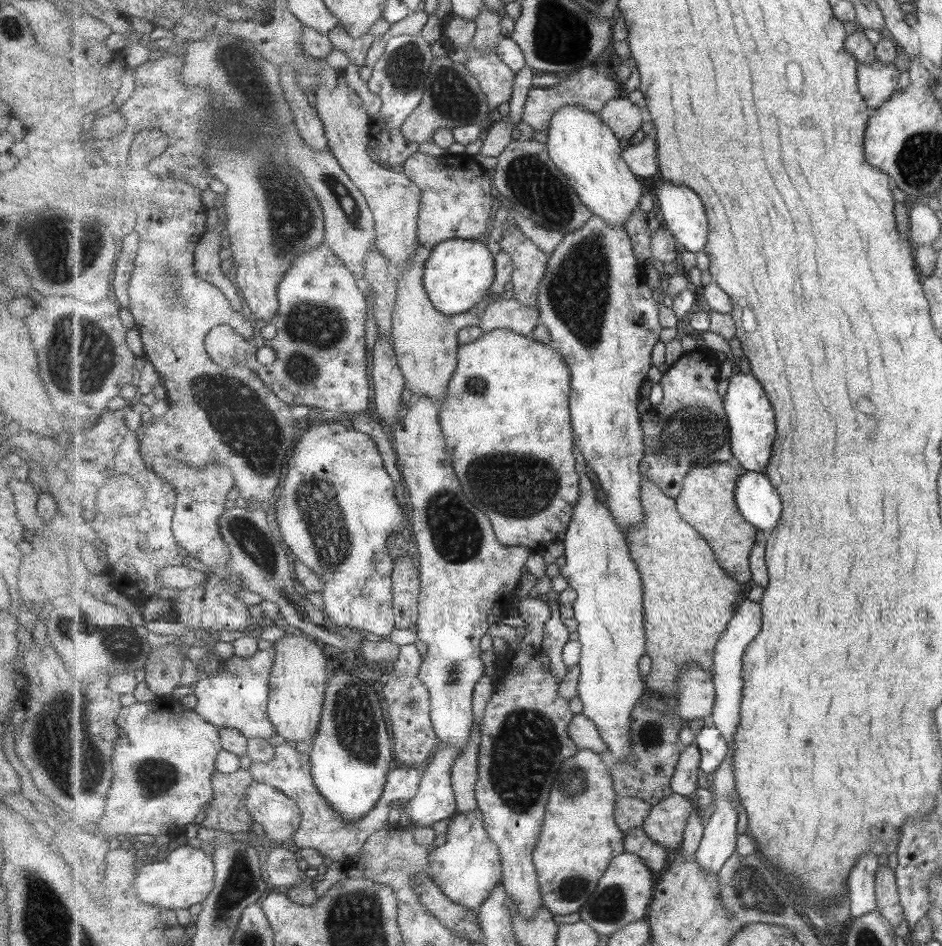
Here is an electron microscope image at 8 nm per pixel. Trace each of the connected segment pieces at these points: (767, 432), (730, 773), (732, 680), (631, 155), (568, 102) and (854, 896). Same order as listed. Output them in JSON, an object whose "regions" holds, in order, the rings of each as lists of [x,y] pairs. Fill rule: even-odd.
{"regions":[[[[735,372],[730,378],[727,394],[724,396],[726,411],[732,428],[732,450],[740,464],[751,472],[763,472],[774,456],[774,444],[778,437],[778,423],[773,403],[762,382],[751,372]]],[[[732,756],[731,758],[727,758],[727,761],[719,767],[719,770],[715,773],[713,782],[713,786],[715,786],[715,795],[713,796],[716,807],[706,823],[704,839],[695,855],[696,861],[703,870],[712,872],[712,874],[719,874],[722,872],[722,868],[725,866],[727,860],[729,860],[729,857],[734,855],[735,848],[737,848],[737,820],[739,820],[739,812],[735,806],[738,806],[736,804],[737,801],[742,805],[736,789]]],[[[745,599],[737,608],[734,619],[730,622],[726,632],[722,634],[720,642],[718,642],[715,653],[715,671],[714,683],[716,684],[717,700],[713,713],[714,725],[721,730],[722,735],[728,738],[734,752],[734,732],[738,729],[743,700],[743,660],[746,654],[746,648],[759,636],[762,632],[764,623],[764,614],[761,603],[751,602]]],[[[649,134],[643,141],[636,145],[625,146],[623,158],[639,177],[649,178],[660,171],[660,164],[657,160],[657,146],[655,146],[655,135]]],[[[594,66],[584,67],[567,82],[558,83],[556,86],[547,88],[529,88],[522,120],[535,131],[549,131],[553,115],[559,113],[559,110],[563,107],[571,107],[571,105],[583,107],[583,109],[595,115],[600,115],[610,100],[621,98],[622,95],[621,84],[615,77],[607,78],[605,74],[599,74]]],[[[866,852],[850,874],[848,895],[851,899],[852,916],[861,917],[876,911],[876,869],[875,854]]]]}

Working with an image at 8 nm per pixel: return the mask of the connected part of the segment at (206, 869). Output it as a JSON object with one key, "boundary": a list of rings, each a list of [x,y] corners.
{"boundary":[[[185,845],[169,851],[164,861],[141,865],[136,874],[136,887],[143,902],[167,910],[181,910],[206,900],[215,888],[215,875],[213,855]]]}

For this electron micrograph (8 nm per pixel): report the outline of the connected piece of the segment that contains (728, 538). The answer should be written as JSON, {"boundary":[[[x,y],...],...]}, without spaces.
{"boundary":[[[727,462],[692,468],[686,476],[682,493],[676,499],[682,517],[707,540],[721,567],[741,585],[752,580],[750,557],[759,532],[744,517],[736,500],[738,482],[743,473]]]}

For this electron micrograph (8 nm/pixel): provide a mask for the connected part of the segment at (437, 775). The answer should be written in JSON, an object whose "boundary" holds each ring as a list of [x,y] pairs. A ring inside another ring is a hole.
{"boundary":[[[441,745],[431,759],[429,765],[423,770],[417,794],[404,801],[404,812],[410,821],[410,828],[432,827],[435,822],[441,822],[445,818],[452,819],[458,812],[458,802],[452,785],[451,767],[455,759],[460,757],[461,750],[456,746]]]}

